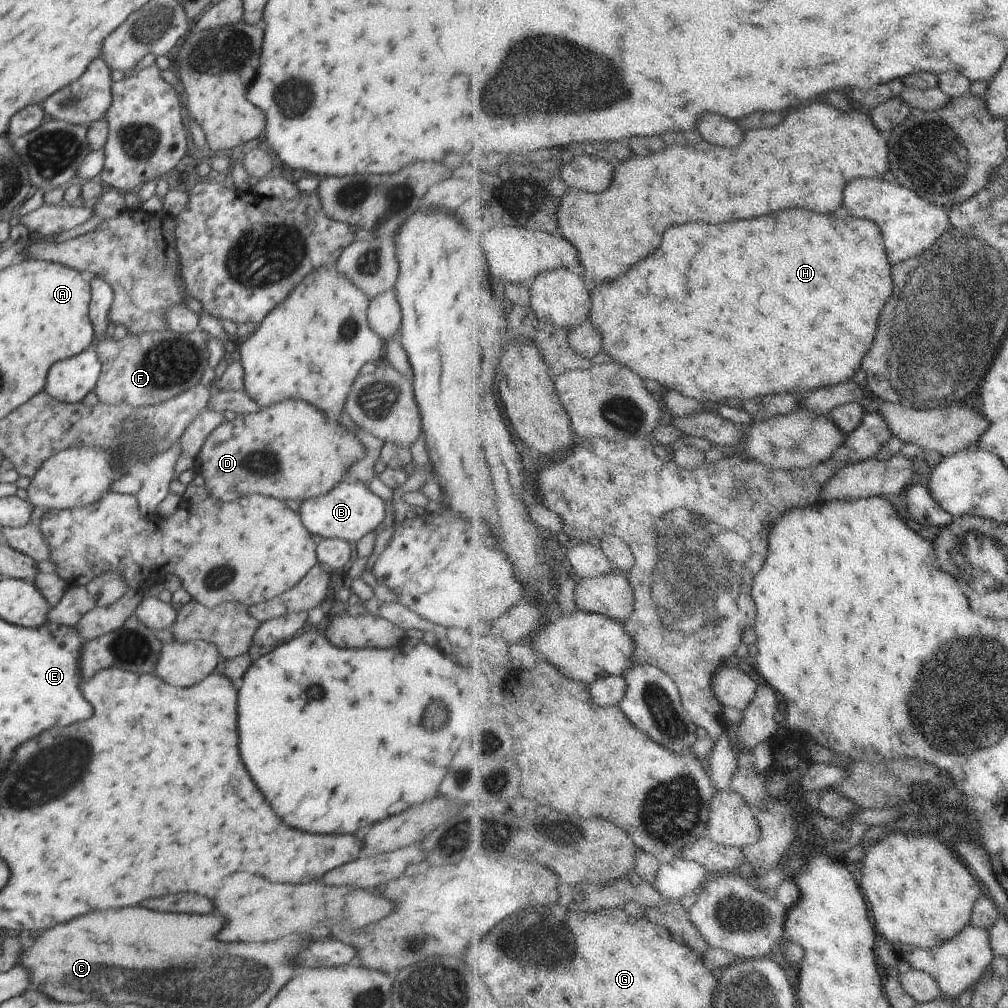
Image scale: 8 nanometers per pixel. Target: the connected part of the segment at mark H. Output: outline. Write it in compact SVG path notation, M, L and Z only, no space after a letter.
M842 208L834 214L818 214L814 210L784 210L782 214L772 214L754 220L742 220L734 224L686 224L676 226L666 232L662 248L650 256L646 262L638 264L630 274L624 274L618 282L606 286L594 285L593 312L591 321L604 336L604 352L612 356L616 363L624 364L641 374L642 378L654 378L667 389L681 392L709 404L721 404L728 398L744 398L751 401L768 394L788 394L794 392L809 395L815 390L826 386L834 386L855 378L858 370L863 368L863 362L877 341L882 313L886 304L894 294L894 265L888 256L889 250L885 234L877 222L867 218L850 216L848 208Z

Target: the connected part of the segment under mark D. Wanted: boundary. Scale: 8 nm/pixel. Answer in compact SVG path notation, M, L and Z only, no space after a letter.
M282 400L278 403L274 403L269 407L264 407L258 412L239 414L233 421L224 420L223 423L215 428L204 441L202 448L199 450L199 455L197 456L196 468L198 469L198 474L202 475L205 480L205 488L210 492L211 497L216 501L233 501L237 499L238 496L251 495L251 494L261 494L262 496L267 496L268 498L280 498L280 500L310 500L310 498L318 498L318 496L324 496L328 494L335 486L338 486L340 482L344 480L344 474L348 470L348 466L356 460L356 458L362 458L366 456L366 448L364 444L358 440L354 432L348 430L346 424L342 423L342 420L328 420L320 410L314 410L314 406L306 404L306 402L298 402L298 400Z

